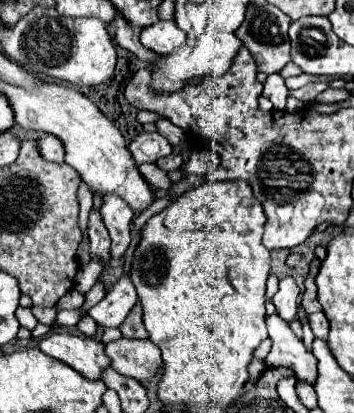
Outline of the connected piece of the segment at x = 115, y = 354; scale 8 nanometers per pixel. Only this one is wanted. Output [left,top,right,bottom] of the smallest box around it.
[104,337,160,381]

